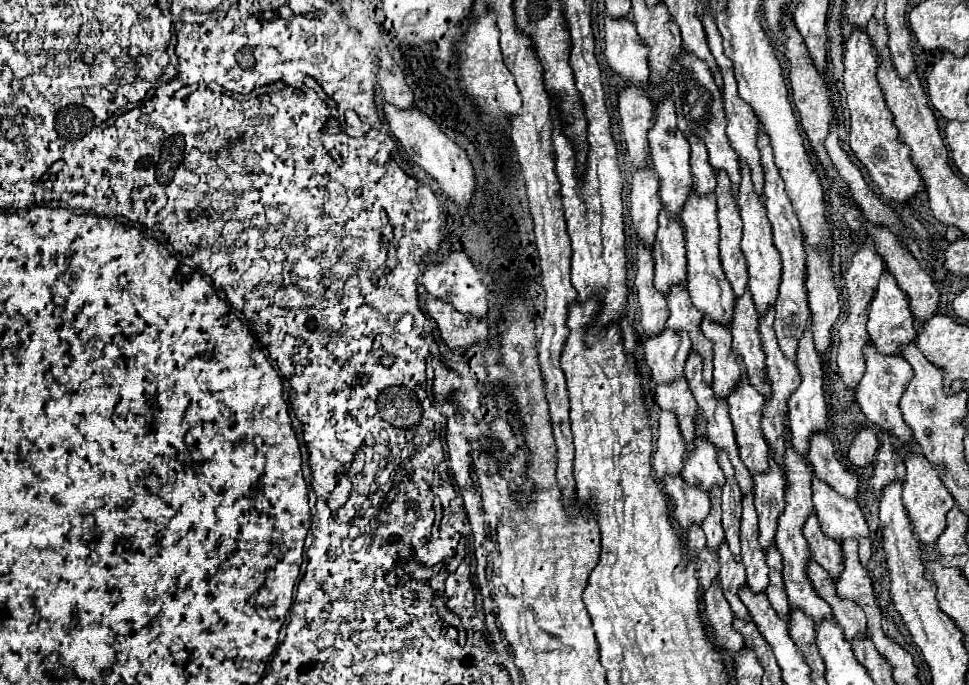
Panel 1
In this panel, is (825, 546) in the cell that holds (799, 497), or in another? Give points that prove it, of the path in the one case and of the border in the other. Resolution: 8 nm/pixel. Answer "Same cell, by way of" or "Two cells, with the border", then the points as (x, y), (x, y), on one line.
Two cells, with the border (812, 558), (811, 550), (809, 549), (805, 536), (803, 535), (803, 527), (805, 521), (809, 518), (809, 515), (811, 515), (811, 513), (814, 513)

